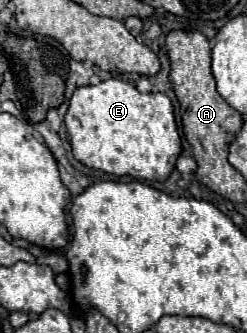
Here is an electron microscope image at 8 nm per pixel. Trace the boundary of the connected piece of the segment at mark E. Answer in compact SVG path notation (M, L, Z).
M108 78L100 82L98 86L76 88L70 98L70 106L64 116L64 122L70 136L70 144L74 140L74 152L72 152L74 158L88 168L102 170L116 176L132 176L138 180L164 182L174 170L174 164L182 150L170 98L162 92L138 92L134 84L118 80L118 78Z

